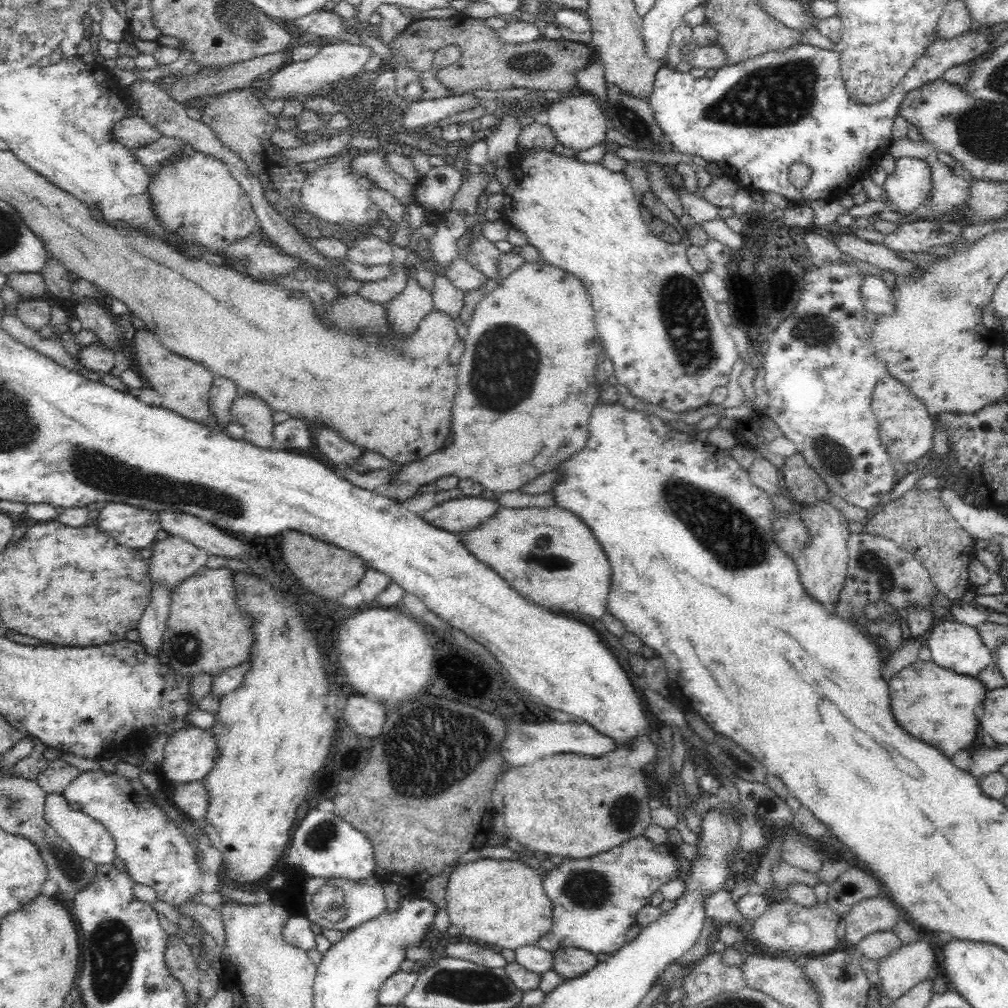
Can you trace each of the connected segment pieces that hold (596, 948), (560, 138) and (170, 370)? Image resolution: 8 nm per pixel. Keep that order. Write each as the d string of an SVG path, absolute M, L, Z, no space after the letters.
M642 834L623 842L620 846L618 846L618 848L612 848L612 850L609 850L608 852L601 852L600 854L583 859L566 860L566 862L563 862L558 866L547 866L542 872L542 874L546 874L546 876L543 876L543 885L544 891L548 894L548 898L550 898L553 905L553 926L547 934L544 934L544 936L537 941L537 945L550 953L554 953L555 950L560 947L574 947L577 949L587 950L587 952L594 955L604 953L607 956L617 952L617 950L620 950L620 948L622 948L622 946L626 943L625 935L629 931L630 927L637 923L637 912L650 903L652 894L659 892L662 884L666 884L666 882L670 882L670 880L674 880L678 876L678 858L674 857L672 852L673 848L669 848L668 844L654 845L654 843L652 843L649 839L646 839L646 837Z
M576 92L562 98L546 110L542 119L554 133L556 142L571 148L574 152L588 150L597 144L606 144L606 135L610 127L597 99L588 93Z
M147 327L135 330L133 341L145 384L162 396L161 407L178 413L179 416L190 421L218 428L208 408L209 392L215 378L211 370L201 362L190 360L168 350Z

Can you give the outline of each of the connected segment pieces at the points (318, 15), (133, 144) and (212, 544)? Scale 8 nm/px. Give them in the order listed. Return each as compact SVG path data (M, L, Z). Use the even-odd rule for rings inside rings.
M329 8L315 11L306 16L298 16L291 23L302 32L319 37L334 38L345 29L345 22Z
M136 114L123 118L113 128L113 136L122 146L137 149L156 142L163 134L146 119Z
M164 511L158 513L158 523L168 536L178 536L193 546L206 550L210 555L239 560L248 556L246 546L238 542L238 539L222 533L210 523L202 523L198 517L178 511Z

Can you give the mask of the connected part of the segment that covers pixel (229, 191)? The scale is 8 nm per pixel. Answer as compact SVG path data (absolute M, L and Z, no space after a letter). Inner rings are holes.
M181 155L158 168L149 184L156 217L181 242L199 244L212 252L224 252L231 244L260 231L250 197L227 166L212 155Z

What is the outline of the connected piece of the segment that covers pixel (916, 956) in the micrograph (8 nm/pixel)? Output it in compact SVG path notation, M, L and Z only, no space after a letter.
M918 941L909 945L902 945L892 956L878 961L880 984L882 993L890 999L890 1004L903 997L914 986L922 982L934 972L935 963L932 947L926 941Z

